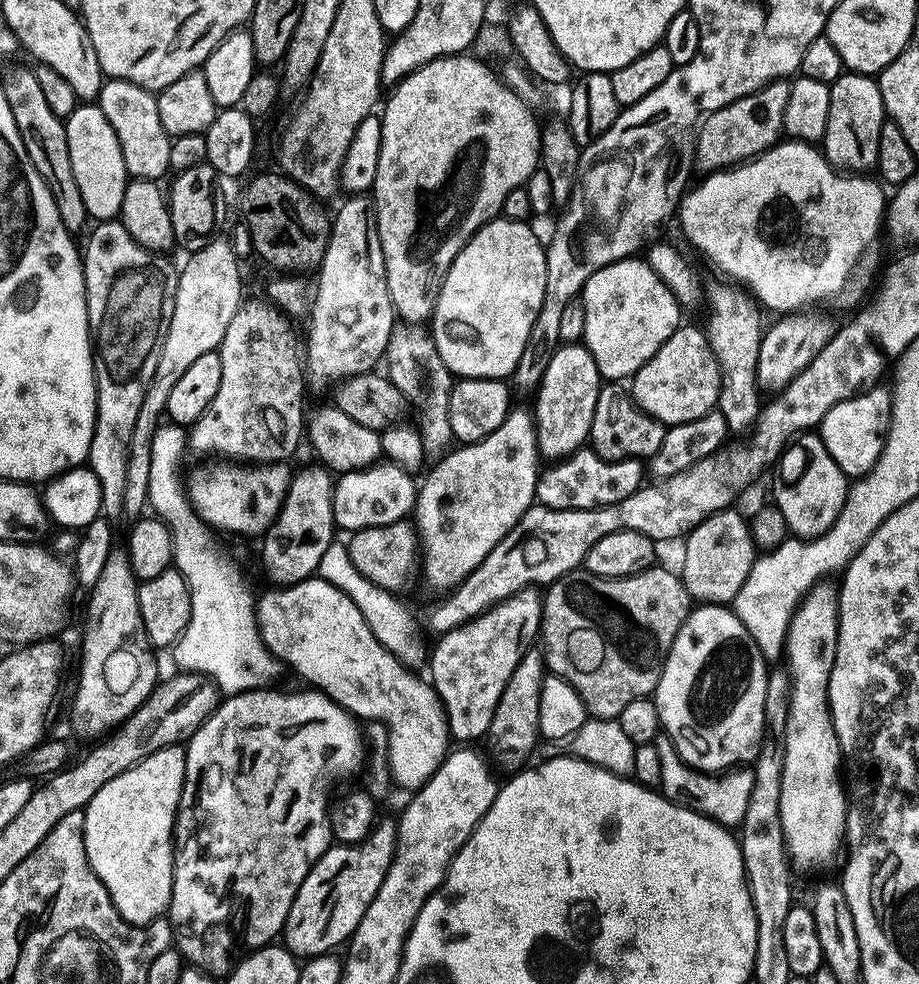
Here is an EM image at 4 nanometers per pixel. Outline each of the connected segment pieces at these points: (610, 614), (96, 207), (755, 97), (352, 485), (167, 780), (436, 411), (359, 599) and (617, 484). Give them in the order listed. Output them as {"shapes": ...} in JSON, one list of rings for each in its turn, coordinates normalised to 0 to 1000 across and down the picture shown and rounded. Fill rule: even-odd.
{"shapes":[[[[711,575],[703,578],[702,581],[695,581],[689,585],[652,585],[639,579],[618,581],[614,585],[609,585],[602,593],[595,595],[594,601],[591,603],[590,613],[592,619],[588,625],[588,646],[590,647],[590,662],[595,682],[602,687],[610,687],[616,693],[620,693],[620,697],[625,697],[625,701],[629,701],[629,705],[638,717],[641,729],[655,732],[669,732],[675,729],[677,721],[686,713],[700,711],[713,704],[729,657],[733,652],[733,648],[738,644],[742,632],[746,632],[749,623],[755,617],[755,611],[750,606],[746,596],[739,584],[732,578],[730,581],[727,577],[718,576]]],[[[91,104],[72,119],[70,131],[72,148],[76,148],[76,169],[81,173],[81,185],[85,185],[85,194],[89,197],[89,205],[94,205],[97,221],[104,226],[127,223],[133,209],[133,197],[137,197],[141,180],[137,165],[133,165],[133,148],[128,148],[128,136],[124,136],[124,128],[115,124],[115,116],[111,116],[108,105]]],[[[844,81],[812,100],[803,100],[794,108],[766,119],[757,135],[756,170],[763,176],[782,175],[804,169],[836,153],[853,134],[855,103],[860,100],[861,84]]],[[[410,470],[404,476],[395,476],[388,480],[373,481],[361,493],[361,521],[367,538],[375,537],[375,542],[382,543],[390,539],[398,539],[407,535],[420,535],[424,530],[441,527],[453,515],[455,492],[445,481],[437,479],[432,472]]],[[[194,756],[172,762],[159,770],[151,772],[141,783],[128,787],[128,791],[120,791],[102,811],[98,811],[91,826],[91,859],[94,872],[107,888],[107,892],[115,900],[120,909],[120,917],[125,920],[128,929],[137,937],[161,939],[165,935],[175,934],[182,928],[183,918],[187,912],[187,875],[189,873],[189,842],[192,840],[192,824],[200,802],[202,787],[202,766]]],[[[432,327],[427,333],[417,369],[422,370],[422,385],[429,392],[433,392],[433,396],[444,405],[450,419],[453,415],[453,425],[457,429],[455,438],[459,445],[462,464],[482,463],[489,458],[494,447],[490,437],[490,400],[494,383],[485,368],[481,368],[481,360],[477,360],[477,352],[467,334],[461,329]]],[[[362,551],[355,555],[355,563],[350,563],[346,585],[347,588],[359,591],[359,596],[372,600],[372,604],[376,604],[376,608],[381,608],[381,612],[385,612],[385,616],[394,620],[394,628],[398,628],[398,636],[403,636],[407,648],[411,648],[411,652],[416,652],[416,657],[420,657],[420,661],[424,661],[424,665],[429,665],[433,673],[449,681],[457,681],[460,675],[462,678],[467,674],[468,654],[461,651],[462,639],[459,634],[457,639],[452,624],[431,607],[434,605],[428,599],[411,596],[403,591],[398,583],[393,583],[390,575],[381,571],[378,552]]],[[[637,453],[596,474],[583,485],[583,508],[603,518],[642,518],[686,506],[701,491],[703,476],[695,467],[656,467]]]]}

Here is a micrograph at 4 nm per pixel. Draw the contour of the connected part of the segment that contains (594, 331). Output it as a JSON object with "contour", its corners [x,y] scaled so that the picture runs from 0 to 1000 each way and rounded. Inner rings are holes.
{"contour":[[[684,262],[655,270],[655,274],[642,278],[633,304],[638,321],[633,349],[642,356],[654,383],[662,388],[687,384],[716,360],[720,348],[742,328],[740,308],[701,262]]]}

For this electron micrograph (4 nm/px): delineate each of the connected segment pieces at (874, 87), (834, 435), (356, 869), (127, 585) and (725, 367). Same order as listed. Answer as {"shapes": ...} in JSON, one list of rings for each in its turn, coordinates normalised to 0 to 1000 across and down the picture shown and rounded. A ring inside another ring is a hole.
{"shapes":[[[[919,72],[903,86],[903,117],[899,120],[899,136],[894,143],[894,153],[901,166],[923,177],[940,177],[952,172],[955,136],[960,136],[963,121],[956,84],[948,76]]],[[[950,392],[921,409],[912,409],[912,413],[903,416],[901,423],[890,432],[891,445],[899,457],[903,457],[903,465],[912,470],[924,486],[943,484],[962,460],[962,447],[971,428],[971,400],[965,393],[958,393]]],[[[415,832],[393,858],[358,860],[350,872],[342,876],[337,888],[324,900],[324,909],[320,909],[316,929],[311,929],[307,959],[319,972],[350,972],[382,955],[390,937],[394,937],[394,929],[398,929],[398,921],[407,917],[407,909],[411,909],[411,900],[416,900],[416,892],[420,892],[420,884],[431,867],[431,838],[430,832]]],[[[123,559],[118,564],[111,583],[99,595],[96,606],[96,631],[91,634],[91,655],[87,659],[87,688],[83,691],[83,704],[78,707],[78,740],[96,754],[103,753],[131,739],[159,709],[172,694],[170,687],[171,660],[159,644],[155,624],[150,616],[150,590],[144,581],[144,571],[135,559]]],[[[800,288],[775,289],[768,293],[768,307],[770,303],[770,329],[768,336],[770,347],[777,356],[777,364],[781,364],[783,373],[783,410],[781,416],[789,423],[793,440],[810,441],[823,430],[823,424],[827,422],[829,414],[829,395],[823,389],[823,377],[825,376],[825,356],[834,336],[834,325],[827,322],[829,313],[826,308],[808,292]]]]}

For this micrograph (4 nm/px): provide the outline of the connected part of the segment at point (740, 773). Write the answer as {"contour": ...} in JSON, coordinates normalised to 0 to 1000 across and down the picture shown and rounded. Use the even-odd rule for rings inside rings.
{"contour":[[[717,747],[713,753],[716,771],[720,774],[720,791],[717,804],[729,815],[741,817],[765,829],[771,829],[789,839],[804,839],[812,827],[812,819],[816,816],[816,803],[820,803],[820,785],[817,779],[802,778],[787,787],[771,787],[752,780],[741,770],[733,754],[725,747]]]}

